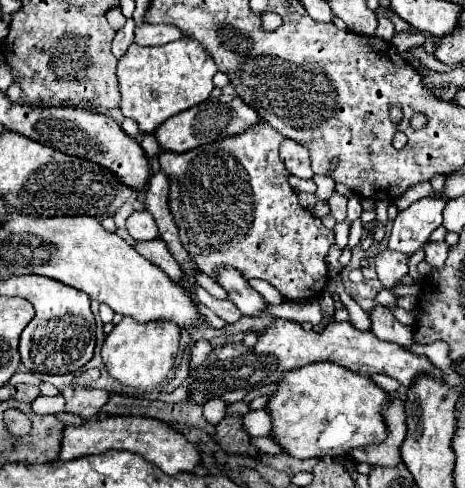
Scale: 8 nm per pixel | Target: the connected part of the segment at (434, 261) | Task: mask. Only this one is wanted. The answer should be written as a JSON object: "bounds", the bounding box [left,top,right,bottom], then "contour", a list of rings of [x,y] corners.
{"bounds":[425,243,447,269],"contour":[[[427,243],[425,245],[425,261],[433,267],[433,269],[443,269],[445,259],[447,259],[447,243]]]}

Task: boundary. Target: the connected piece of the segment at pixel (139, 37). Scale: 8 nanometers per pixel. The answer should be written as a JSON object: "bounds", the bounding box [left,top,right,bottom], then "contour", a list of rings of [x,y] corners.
{"bounds":[135,25,185,47],"contour":[[[141,25],[135,29],[135,41],[143,47],[157,47],[157,45],[167,45],[171,41],[183,39],[185,33],[181,33],[177,27],[173,25]]]}

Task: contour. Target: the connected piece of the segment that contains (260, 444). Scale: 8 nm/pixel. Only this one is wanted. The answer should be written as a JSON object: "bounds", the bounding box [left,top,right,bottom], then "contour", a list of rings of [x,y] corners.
{"bounds":[251,437,283,455],"contour":[[[255,437],[251,440],[251,444],[267,454],[275,455],[283,452],[283,449],[270,437]]]}

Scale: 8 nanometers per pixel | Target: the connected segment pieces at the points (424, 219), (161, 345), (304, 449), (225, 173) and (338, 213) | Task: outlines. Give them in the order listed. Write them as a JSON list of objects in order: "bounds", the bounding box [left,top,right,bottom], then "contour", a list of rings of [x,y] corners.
[{"bounds":[389,197,443,255],"contour":[[[425,197],[399,211],[393,221],[389,249],[411,255],[423,247],[429,241],[431,233],[443,223],[443,207],[443,199]]]},{"bounds":[101,317,181,389],"contour":[[[123,317],[121,323],[107,335],[101,357],[107,373],[125,387],[133,389],[153,389],[167,381],[169,373],[175,367],[175,357],[179,351],[179,333],[181,329],[175,323],[137,323],[131,317]]]},{"bounds":[267,363,391,459],"contour":[[[313,363],[309,367],[301,367],[297,371],[285,373],[267,409],[271,411],[271,419],[273,419],[273,437],[289,455],[297,459],[339,457],[353,449],[381,443],[387,439],[389,431],[381,415],[381,409],[385,409],[391,403],[389,399],[391,399],[389,393],[377,387],[367,375],[349,371],[335,363]]]},{"bounds":[159,123,335,301],"contour":[[[259,123],[259,127],[253,127],[241,135],[235,135],[233,139],[225,139],[225,141],[217,141],[217,143],[209,143],[205,147],[197,147],[193,151],[187,151],[187,153],[173,153],[173,151],[163,151],[159,155],[159,165],[161,165],[161,171],[167,175],[169,179],[169,209],[171,209],[171,215],[177,223],[177,229],[179,229],[179,237],[181,237],[181,243],[183,247],[187,249],[187,253],[191,255],[191,259],[197,263],[197,267],[209,275],[213,281],[217,281],[217,271],[221,267],[235,267],[243,279],[265,279],[269,281],[271,285],[275,285],[283,297],[287,301],[305,301],[305,299],[313,299],[315,295],[319,295],[325,287],[327,287],[327,253],[331,249],[331,245],[335,245],[335,231],[327,229],[321,219],[313,217],[307,209],[303,209],[297,201],[297,193],[289,187],[287,183],[287,175],[289,171],[285,169],[285,165],[281,163],[281,157],[279,157],[279,143],[283,141],[285,137],[281,133],[277,133],[273,127],[269,127],[269,123]]]},{"bounds":[329,193,347,223],"contour":[[[333,193],[329,197],[329,207],[331,207],[331,213],[333,217],[341,223],[341,221],[347,221],[347,199],[343,195],[337,195]]]}]

